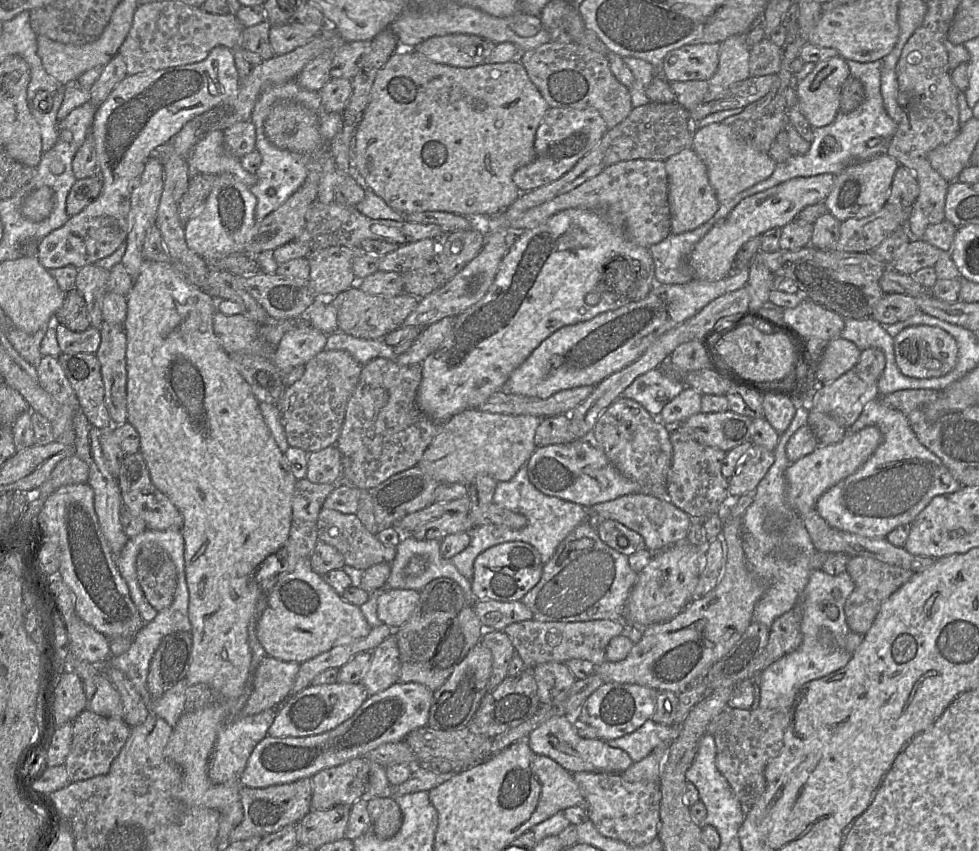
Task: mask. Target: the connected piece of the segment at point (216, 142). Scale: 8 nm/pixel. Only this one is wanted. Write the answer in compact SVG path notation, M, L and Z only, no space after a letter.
M222 131L210 132L192 148L186 159L190 176L228 173L247 187L255 185L258 180L255 174L243 169L240 159L227 152Z

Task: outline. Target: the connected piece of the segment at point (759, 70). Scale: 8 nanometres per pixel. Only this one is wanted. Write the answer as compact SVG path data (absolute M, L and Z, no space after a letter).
M769 37L750 48L750 77L778 74L781 70L781 47L774 44Z

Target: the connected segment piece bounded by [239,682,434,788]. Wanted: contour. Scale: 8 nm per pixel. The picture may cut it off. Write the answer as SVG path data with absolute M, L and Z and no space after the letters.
M397 682L370 695L362 706L335 729L323 734L274 738L266 736L253 749L239 778L241 787L266 788L312 778L319 771L362 758L385 743L397 743L411 731L428 725L434 692L423 684Z

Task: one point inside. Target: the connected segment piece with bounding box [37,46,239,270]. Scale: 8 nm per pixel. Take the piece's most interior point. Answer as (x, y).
(143, 111)

